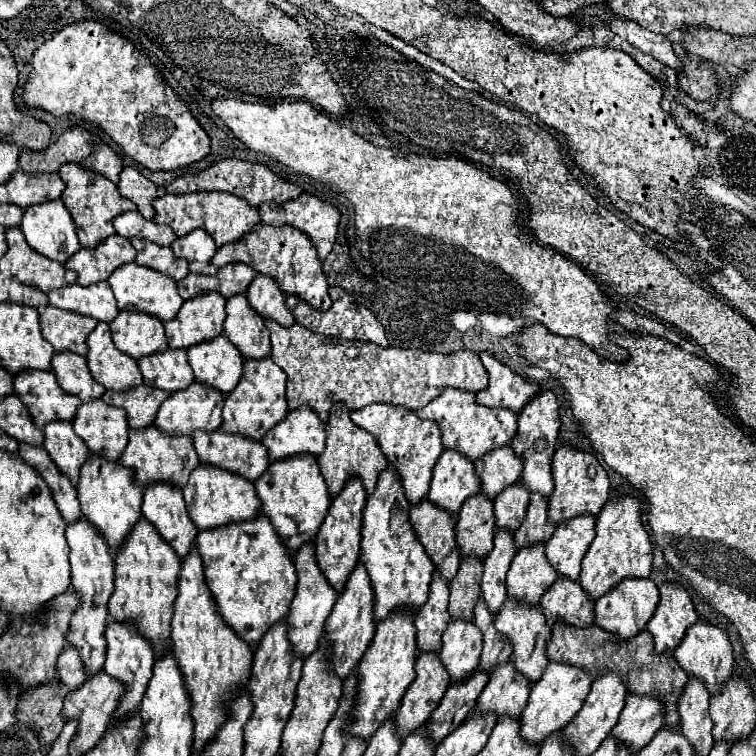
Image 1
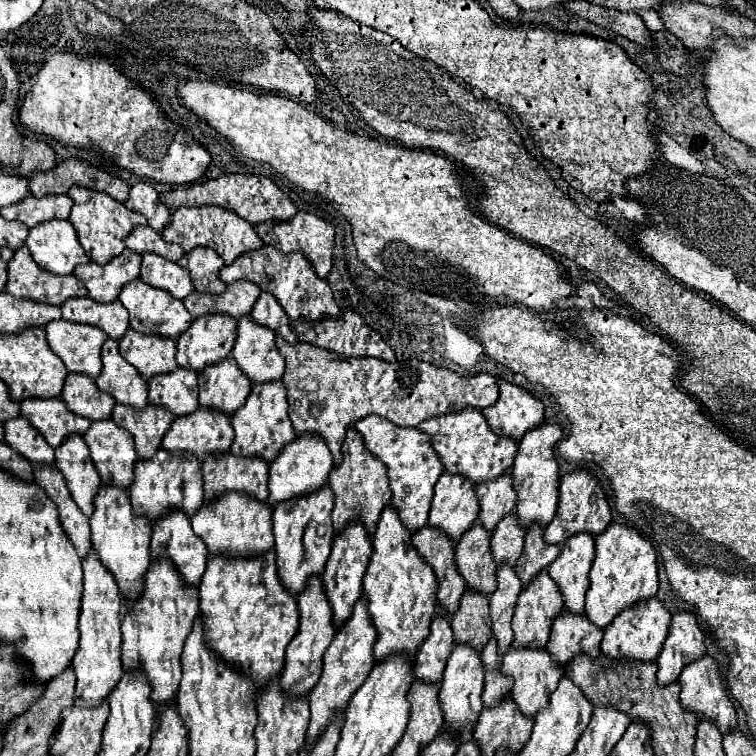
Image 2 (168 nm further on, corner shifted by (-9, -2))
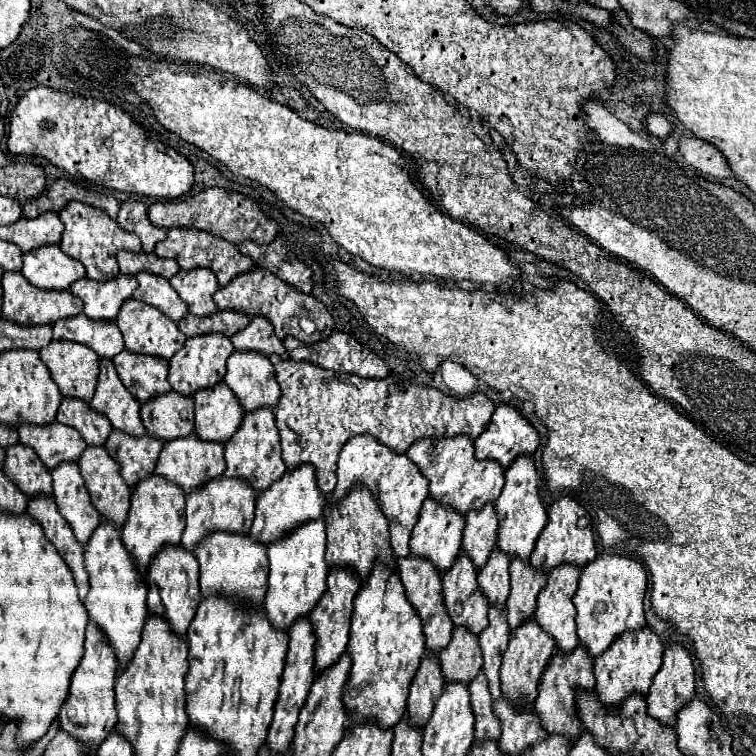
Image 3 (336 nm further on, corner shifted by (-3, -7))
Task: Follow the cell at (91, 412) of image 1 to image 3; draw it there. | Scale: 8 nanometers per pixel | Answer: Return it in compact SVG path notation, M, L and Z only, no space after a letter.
M87 446L79 458L79 466L93 506L101 516L123 524L129 510L131 488L119 472L119 462L105 446Z

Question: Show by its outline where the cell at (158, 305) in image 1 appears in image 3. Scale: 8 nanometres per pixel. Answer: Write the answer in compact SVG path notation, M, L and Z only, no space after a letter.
M127 298L121 304L119 316L117 316L117 326L121 328L125 348L129 352L137 352L137 354L171 358L179 348L183 348L183 344L187 340L187 336L183 336L183 332L177 328L177 324L173 320L169 320L169 316L165 316L159 308L147 306L139 300L133 300L133 298Z

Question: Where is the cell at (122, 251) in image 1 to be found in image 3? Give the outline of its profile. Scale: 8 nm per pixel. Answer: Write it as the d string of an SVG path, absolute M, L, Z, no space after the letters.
M117 274L113 280L95 282L87 276L71 284L71 292L83 300L83 312L91 320L115 320L119 306L137 288L137 280L131 274Z

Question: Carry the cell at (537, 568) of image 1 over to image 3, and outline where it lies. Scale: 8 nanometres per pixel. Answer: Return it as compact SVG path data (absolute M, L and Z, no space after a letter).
M533 616L531 620L525 620L521 628L515 628L509 634L509 646L503 654L503 664L501 664L501 690L507 696L507 700L511 700L513 704L523 704L523 702L533 702L537 698L537 684L553 650L555 650L553 636L543 632L543 628L535 622Z

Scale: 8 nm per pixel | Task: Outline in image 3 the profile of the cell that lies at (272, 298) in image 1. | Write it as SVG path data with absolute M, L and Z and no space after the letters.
M251 316L251 322L241 328L239 332L233 334L231 338L235 350L257 350L263 354L273 354L277 352L279 356L283 356L283 360L289 358L283 342L275 336L271 322L263 316Z

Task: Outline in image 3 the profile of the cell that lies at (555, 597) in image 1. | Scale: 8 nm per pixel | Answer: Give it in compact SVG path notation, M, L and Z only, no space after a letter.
M583 644L575 646L573 652L555 652L541 676L539 682L539 696L535 700L535 712L539 712L539 716L543 718L543 728L547 732L555 732L555 734L565 734L573 740L579 738L581 734L581 722L577 718L575 712L575 692L573 688L587 688L593 690L595 688L595 678L593 678L593 658L589 656L587 648L583 648Z

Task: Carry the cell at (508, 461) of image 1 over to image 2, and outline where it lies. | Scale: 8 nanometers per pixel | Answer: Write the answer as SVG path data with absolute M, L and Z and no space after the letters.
M507 471L507 475L501 475L501 479L481 483L475 489L479 499L479 523L493 531L497 523L515 509L515 491L513 491L513 477Z

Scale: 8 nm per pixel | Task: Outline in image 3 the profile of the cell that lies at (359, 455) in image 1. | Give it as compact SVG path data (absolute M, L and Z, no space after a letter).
M353 484L351 490L339 500L331 500L331 494L325 494L323 520L327 522L327 554L325 560L329 566L349 566L361 578L367 578L375 560L385 562L389 568L395 568L395 558L389 546L389 520L381 512L375 496L363 484Z

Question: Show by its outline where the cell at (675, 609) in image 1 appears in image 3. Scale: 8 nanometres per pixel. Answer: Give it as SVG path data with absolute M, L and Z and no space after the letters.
M669 644L663 654L663 664L659 672L653 678L653 684L647 694L647 712L655 718L661 720L667 726L675 726L677 722L677 712L683 708L683 704L695 694L695 668L689 650L683 644Z

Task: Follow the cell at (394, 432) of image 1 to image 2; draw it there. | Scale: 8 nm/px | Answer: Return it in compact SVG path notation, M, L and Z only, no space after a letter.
M369 415L357 421L353 427L363 437L367 451L373 453L387 467L389 489L393 491L393 505L399 513L401 523L411 533L425 527L433 499L433 487L443 473L441 459L437 459L437 453L433 451L433 447L429 447L429 437L419 429L395 427L391 421L381 419L377 415Z

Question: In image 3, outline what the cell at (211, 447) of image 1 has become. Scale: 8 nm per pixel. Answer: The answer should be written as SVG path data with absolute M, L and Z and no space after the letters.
M219 476L215 480L207 480L195 492L187 496L187 526L181 538L181 544L187 550L195 550L195 544L213 530L227 530L227 532L241 532L245 534L251 528L253 512L255 512L255 490L247 480L241 478L227 478Z

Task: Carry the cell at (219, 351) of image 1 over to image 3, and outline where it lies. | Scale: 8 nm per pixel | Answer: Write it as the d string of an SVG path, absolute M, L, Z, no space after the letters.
M225 382L197 390L193 400L195 434L199 438L225 442L235 434L243 418L243 408L233 390L227 388Z

